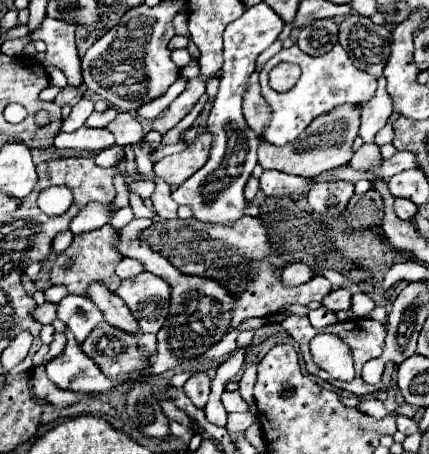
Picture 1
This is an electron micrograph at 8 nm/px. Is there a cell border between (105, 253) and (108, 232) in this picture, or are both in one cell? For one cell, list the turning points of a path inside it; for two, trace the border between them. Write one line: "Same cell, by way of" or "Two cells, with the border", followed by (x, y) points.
Same cell, by way of (105, 243)

